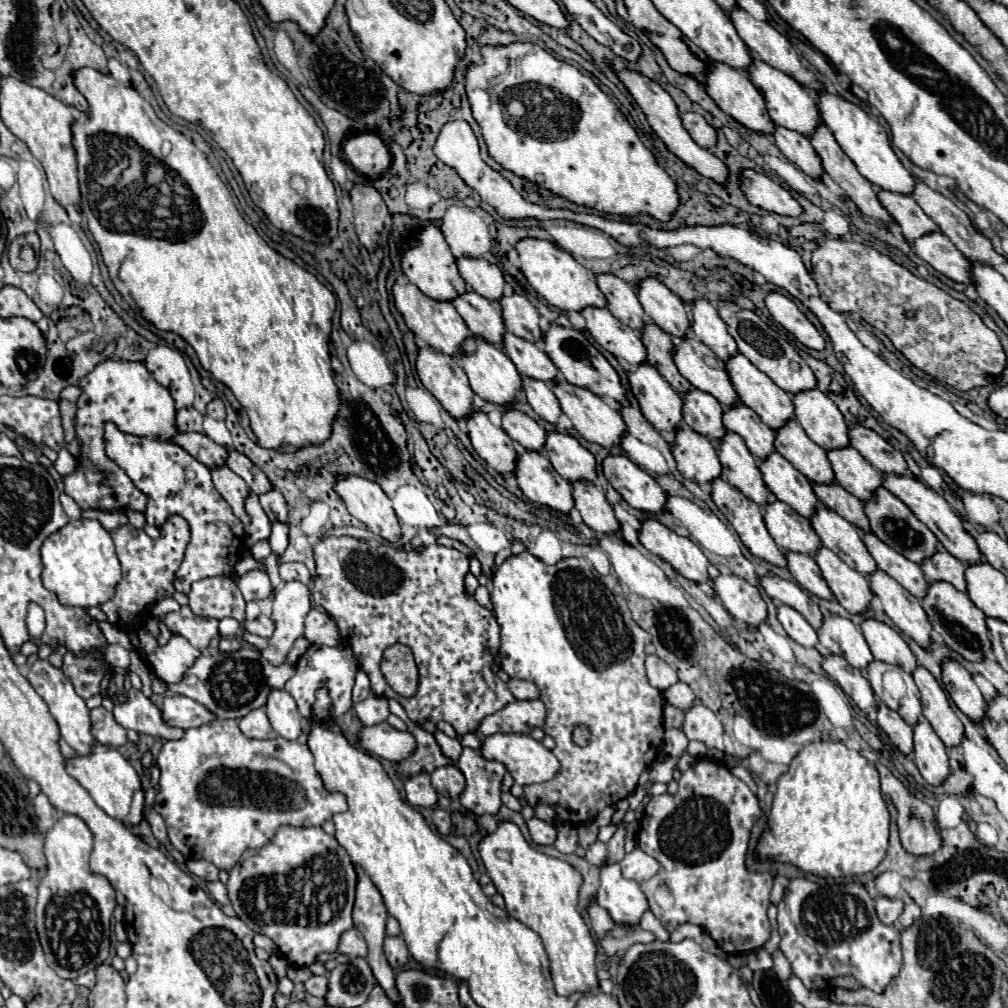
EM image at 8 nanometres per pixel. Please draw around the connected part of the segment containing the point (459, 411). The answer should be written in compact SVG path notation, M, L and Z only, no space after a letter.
M420 349L416 359L416 371L422 385L442 403L450 417L470 419L474 413L468 377L454 357L438 353L434 349Z

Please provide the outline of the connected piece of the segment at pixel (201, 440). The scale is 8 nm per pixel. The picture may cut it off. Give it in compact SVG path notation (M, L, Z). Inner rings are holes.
M178 433L172 441L178 443L180 447L184 447L192 457L196 457L208 469L222 467L226 463L228 451L224 447L216 445L212 439L208 439L202 433Z

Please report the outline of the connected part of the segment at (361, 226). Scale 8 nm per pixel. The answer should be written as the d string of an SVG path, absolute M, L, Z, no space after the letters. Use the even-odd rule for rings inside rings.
M356 185L352 189L352 207L354 207L354 227L358 239L366 251L376 251L378 237L388 219L388 207L382 201L380 193L370 185Z

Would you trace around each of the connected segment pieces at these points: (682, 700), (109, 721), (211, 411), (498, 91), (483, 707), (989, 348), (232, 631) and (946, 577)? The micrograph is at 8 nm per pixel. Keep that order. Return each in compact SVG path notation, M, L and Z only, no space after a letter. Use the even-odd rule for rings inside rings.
M678 681L676 685L672 685L672 687L664 693L664 699L666 699L670 705L682 709L682 711L688 711L688 709L696 703L696 695L690 691L688 685L684 685L684 683L680 683L680 681Z
M96 707L90 711L92 715L92 735L100 745L106 747L120 747L126 743L126 729L120 727L110 711L104 707Z
M216 397L208 403L208 409L206 409L206 415L208 417L214 417L214 419L226 419L226 409L224 409L224 403Z
M512 43L506 47L486 45L480 49L480 55L484 61L466 71L466 91L488 153L496 163L576 205L608 215L650 215L658 221L672 219L680 203L674 179L656 163L654 153L640 141L620 109L590 77L534 43Z
M324 537L314 547L314 559L314 603L324 607L326 613L336 621L342 643L352 649L356 661L372 683L372 691L380 697L396 699L408 713L410 721L438 723L444 719L458 735L476 733L486 715L492 715L506 703L514 701L514 695L508 691L506 683L492 671L492 659L500 647L500 625L496 623L492 611L482 607L472 595L466 593L464 577L470 571L470 563L460 551L430 545L422 553L412 553L390 545L372 547L370 543L352 537ZM394 643L408 645L420 669L420 687L412 699L396 695L380 671L382 651Z
M834 237L824 239L812 253L812 277L822 299L832 309L860 313L866 323L888 335L912 365L940 383L968 391L994 383L1006 367L1006 355L998 335L966 303L912 275L868 245Z
M220 619L220 627L218 627L218 635L222 639L226 637L236 637L236 633L240 631L240 623L236 619Z
M940 549L932 559L924 559L924 563L922 563L922 571L924 571L928 583L948 581L962 593L966 591L964 569L966 567L956 557L952 557L946 549Z

